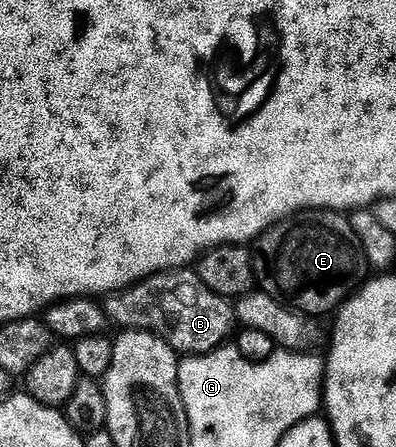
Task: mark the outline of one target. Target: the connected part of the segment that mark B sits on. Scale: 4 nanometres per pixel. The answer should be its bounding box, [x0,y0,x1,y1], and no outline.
[105,269,237,357]

